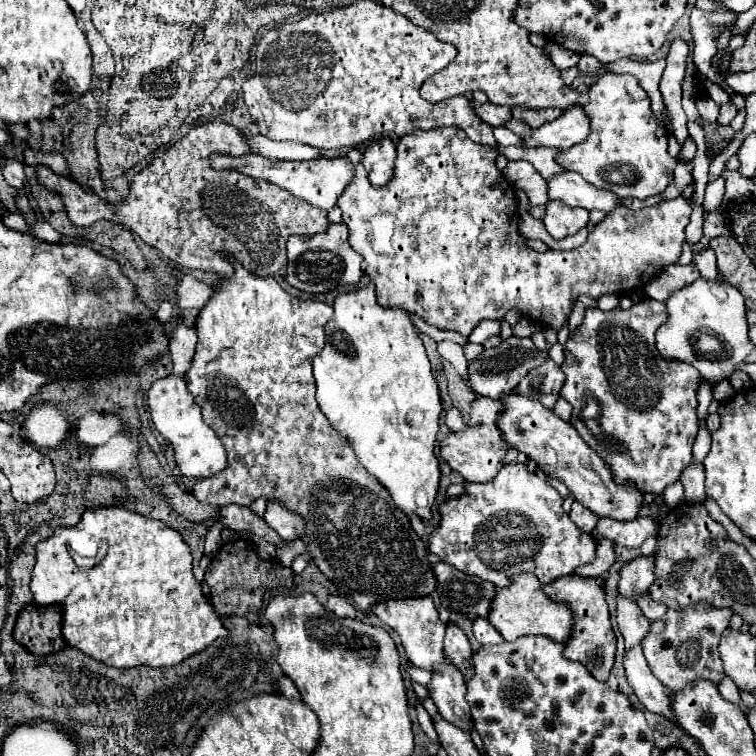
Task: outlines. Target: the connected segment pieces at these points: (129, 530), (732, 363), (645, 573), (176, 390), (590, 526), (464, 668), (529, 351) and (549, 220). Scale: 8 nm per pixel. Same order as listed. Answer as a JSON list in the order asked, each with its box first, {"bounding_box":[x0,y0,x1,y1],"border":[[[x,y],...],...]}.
[{"bounding_box":[13,507,229,667],"border":[[[103,507],[103,513],[107,515],[107,533],[103,539],[107,539],[109,547],[103,561],[91,569],[81,569],[73,563],[67,541],[59,535],[59,529],[47,541],[37,543],[37,561],[31,573],[31,593],[35,605],[27,605],[13,627],[13,639],[19,645],[33,655],[49,655],[61,651],[65,643],[69,643],[69,647],[75,647],[95,661],[111,667],[165,667],[177,665],[203,651],[203,647],[211,645],[219,637],[229,637],[229,631],[215,615],[213,605],[203,595],[201,583],[195,581],[191,573],[191,551],[177,531],[171,531],[165,523],[135,515],[121,507]]]},{"bounding_box":[655,277,753,381],"border":[[[699,277],[697,281],[673,291],[665,301],[667,321],[655,333],[657,351],[665,361],[683,361],[701,373],[705,381],[721,381],[729,377],[751,353],[753,345],[747,337],[745,319],[745,299],[727,281],[707,281]]]},{"bounding_box":[619,555,655,599],"border":[[[639,555],[631,561],[627,561],[621,569],[621,581],[619,581],[619,591],[623,595],[631,595],[631,599],[637,599],[641,593],[649,589],[655,577],[655,557],[649,555]]]},{"bounding_box":[147,375,227,479],"border":[[[167,375],[163,379],[157,379],[147,391],[147,405],[155,429],[161,433],[161,437],[167,443],[173,445],[175,463],[183,475],[193,479],[203,479],[203,477],[213,477],[223,469],[227,469],[227,451],[221,439],[215,435],[215,431],[203,421],[199,405],[195,403],[193,395],[187,391],[183,377]]]},{"bounding_box":[569,503,597,533],"border":[[[573,503],[571,505],[571,513],[569,513],[571,521],[585,533],[591,533],[597,525],[597,515],[591,515],[591,511],[587,511],[587,507],[583,507],[581,503]]]},{"bounding_box":[445,625,473,681],"border":[[[447,625],[445,633],[445,657],[449,663],[453,663],[463,677],[469,681],[473,675],[473,663],[471,663],[471,645],[465,637],[465,633],[457,625]]]},{"bounding_box":[467,335,547,399],"border":[[[513,335],[505,341],[501,341],[497,347],[485,349],[475,361],[469,363],[467,377],[471,381],[471,391],[481,397],[499,399],[503,393],[513,391],[519,385],[519,379],[523,379],[523,375],[527,375],[527,371],[531,367],[537,367],[539,363],[543,363],[543,359],[547,359],[547,353],[541,353],[533,345],[531,337],[515,337]]]},{"bounding_box":[543,201,589,239],"border":[[[549,201],[543,223],[553,239],[563,239],[567,235],[575,235],[589,223],[589,211],[581,207],[567,207],[559,201]]]}]

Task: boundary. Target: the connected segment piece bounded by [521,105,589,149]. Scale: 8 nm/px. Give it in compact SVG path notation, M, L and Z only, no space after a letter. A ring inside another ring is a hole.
M573 105L563 111L561 117L555 121L547 121L537 129L531 129L527 137L521 139L525 149L531 147L555 147L555 149L569 149L571 145L583 141L587 137L589 123L587 115L579 105Z

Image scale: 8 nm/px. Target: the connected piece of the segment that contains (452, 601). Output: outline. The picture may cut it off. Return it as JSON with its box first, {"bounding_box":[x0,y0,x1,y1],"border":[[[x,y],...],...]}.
{"bounding_box":[433,563,495,617],"border":[[[435,563],[433,573],[437,579],[437,595],[443,607],[475,617],[487,617],[495,585],[479,577],[469,577],[447,563]]]}

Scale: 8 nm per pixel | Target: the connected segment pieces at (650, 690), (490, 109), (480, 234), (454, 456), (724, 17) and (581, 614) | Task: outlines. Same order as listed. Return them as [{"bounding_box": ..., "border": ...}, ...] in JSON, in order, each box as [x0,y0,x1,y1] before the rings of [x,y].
[{"bounding_box":[623,645,673,719],"border":[[[635,645],[629,651],[625,651],[623,665],[625,665],[627,683],[633,689],[633,693],[637,695],[637,699],[649,711],[653,711],[657,715],[663,715],[667,719],[673,719],[671,699],[667,699],[667,689],[651,673],[651,669],[649,669],[645,657],[643,657],[641,645]]]},{"bounding_box":[471,101,511,127],"border":[[[471,101],[471,105],[473,105],[473,111],[475,111],[475,115],[481,119],[481,121],[485,121],[487,125],[493,125],[493,127],[497,127],[497,125],[505,125],[505,121],[511,117],[511,107],[501,107],[501,105],[495,105],[495,103],[475,103],[475,101]]]},{"bounding_box":[337,127,691,335],"border":[[[439,127],[435,131],[415,131],[415,135],[405,135],[401,137],[401,141],[397,143],[397,159],[395,159],[395,169],[393,169],[393,177],[387,183],[387,187],[373,187],[367,179],[367,171],[361,163],[355,165],[355,173],[351,183],[343,189],[343,193],[339,195],[337,205],[343,211],[343,221],[349,227],[349,243],[351,247],[365,259],[365,271],[369,273],[371,281],[375,283],[377,289],[377,301],[383,307],[403,307],[405,311],[425,319],[429,325],[437,327],[437,329],[447,329],[447,331],[459,331],[463,335],[469,335],[475,325],[483,319],[503,319],[507,311],[517,309],[523,317],[533,319],[537,325],[541,327],[553,327],[553,329],[561,329],[561,325],[567,321],[567,315],[573,309],[573,301],[579,295],[591,295],[591,297],[601,297],[605,293],[627,293],[633,287],[643,287],[651,277],[655,277],[659,273],[659,269],[673,265],[681,251],[683,251],[683,243],[685,239],[685,227],[689,223],[691,217],[691,205],[687,199],[677,197],[671,201],[661,201],[657,207],[645,207],[641,211],[631,211],[627,207],[617,207],[615,211],[611,211],[599,225],[595,225],[595,229],[589,233],[589,239],[571,251],[545,251],[545,253],[537,253],[533,249],[529,249],[525,245],[523,235],[519,233],[517,221],[519,221],[519,209],[515,207],[515,189],[513,185],[509,185],[503,177],[503,173],[495,167],[495,157],[497,151],[495,147],[479,147],[477,143],[471,143],[471,139],[467,139],[467,135],[463,135],[463,131],[459,131],[457,127]]]},{"bounding_box":[439,425,509,483],"border":[[[465,425],[461,431],[449,433],[441,443],[439,443],[439,455],[449,463],[453,471],[459,471],[465,481],[475,481],[475,483],[485,483],[487,479],[495,477],[499,469],[503,467],[501,459],[509,451],[507,443],[503,443],[501,431],[495,425]]]},{"bounding_box":[691,7,737,95],"border":[[[693,7],[693,11],[691,11],[691,35],[693,35],[695,67],[703,77],[707,77],[713,83],[718,83],[730,95],[733,94],[733,90],[726,84],[725,78],[713,69],[711,61],[717,53],[717,45],[715,45],[717,27],[725,25],[727,29],[733,29],[735,17],[737,15],[727,11],[727,9],[707,13],[707,11],[701,11],[701,9]]]},{"bounding_box":[541,575,615,683],"border":[[[565,575],[565,577],[559,577],[541,589],[545,591],[547,597],[567,605],[573,613],[573,627],[571,627],[569,639],[563,643],[565,645],[563,655],[571,661],[585,665],[585,669],[597,681],[605,683],[611,669],[613,669],[613,661],[615,661],[615,633],[613,633],[613,627],[609,621],[609,611],[605,605],[605,593],[603,593],[601,583],[597,579],[583,579],[577,575]]]}]

